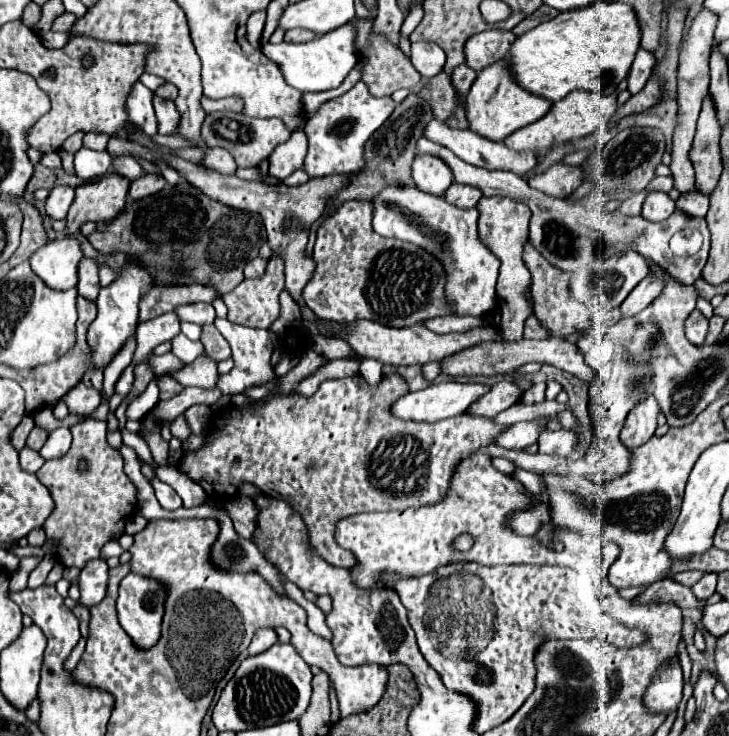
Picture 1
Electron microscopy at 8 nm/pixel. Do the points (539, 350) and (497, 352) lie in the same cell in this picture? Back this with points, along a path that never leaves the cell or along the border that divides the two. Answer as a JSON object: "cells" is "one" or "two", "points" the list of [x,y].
{"cells":"one","points":[[518,351]]}

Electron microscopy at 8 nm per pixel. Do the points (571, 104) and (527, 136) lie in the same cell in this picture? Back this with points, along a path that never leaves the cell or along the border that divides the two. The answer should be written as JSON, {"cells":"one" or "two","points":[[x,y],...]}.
{"cells":"one","points":[[557,127],[525,133]]}

